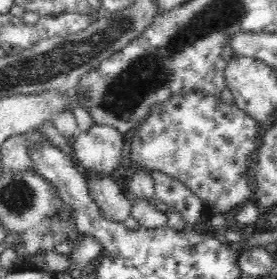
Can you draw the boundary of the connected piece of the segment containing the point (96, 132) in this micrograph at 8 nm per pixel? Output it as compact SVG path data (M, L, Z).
M93 124L90 129L78 132L75 142L72 145L72 157L75 164L82 171L92 171L94 173L104 173L110 175L120 166L121 152L123 146L123 134L110 125Z

